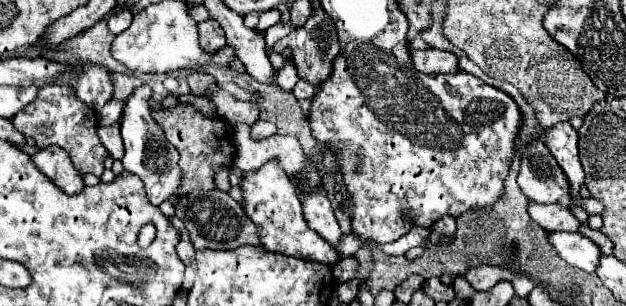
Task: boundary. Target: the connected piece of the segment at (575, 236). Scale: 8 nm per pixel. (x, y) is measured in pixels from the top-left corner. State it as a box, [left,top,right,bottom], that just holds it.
[549,232,601,272]

